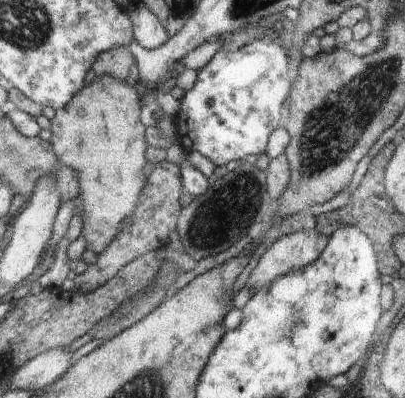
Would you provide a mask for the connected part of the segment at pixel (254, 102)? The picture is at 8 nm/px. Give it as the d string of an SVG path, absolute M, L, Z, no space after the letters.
M278 27L265 31L262 36L238 51L224 51L221 47L212 61L198 71L195 86L181 95L183 106L180 119L187 119L185 129L192 142L189 149L199 151L215 168L230 161L240 163L240 159L248 158L248 155L262 155L266 151L269 135L278 127L278 117L285 115L283 105L292 86L288 77L288 61Z

